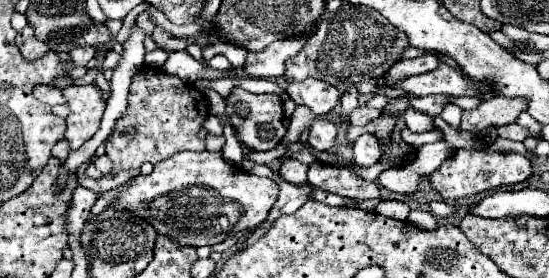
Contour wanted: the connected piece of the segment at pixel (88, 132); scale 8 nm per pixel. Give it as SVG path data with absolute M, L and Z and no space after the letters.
M70 85L64 87L62 93L70 107L70 115L66 117L66 139L72 149L78 149L98 131L106 101L96 85Z

